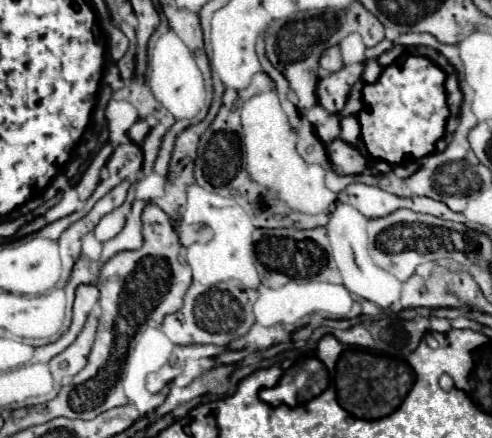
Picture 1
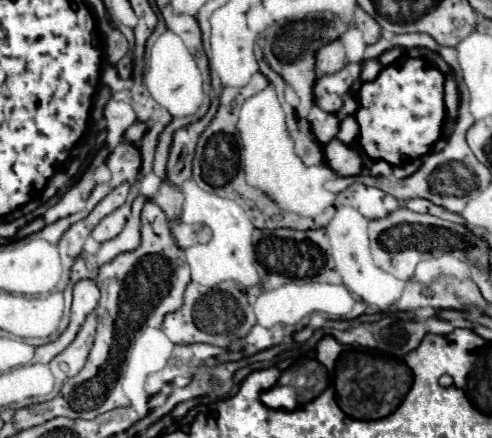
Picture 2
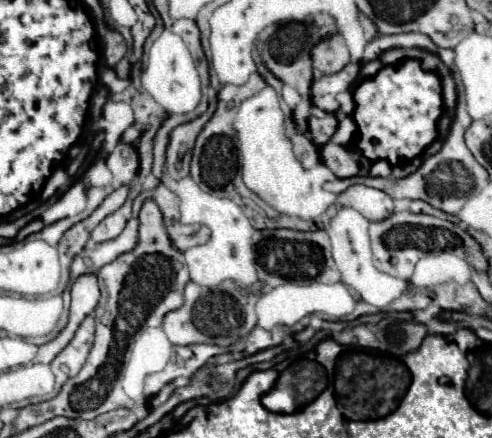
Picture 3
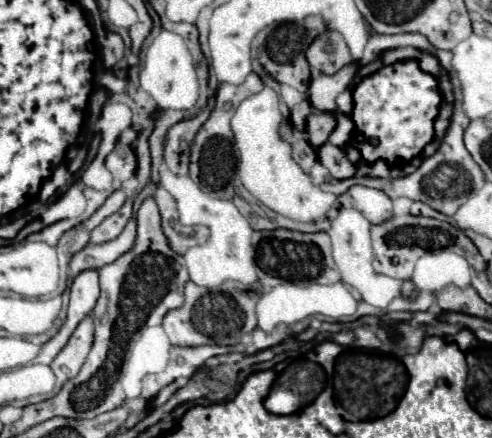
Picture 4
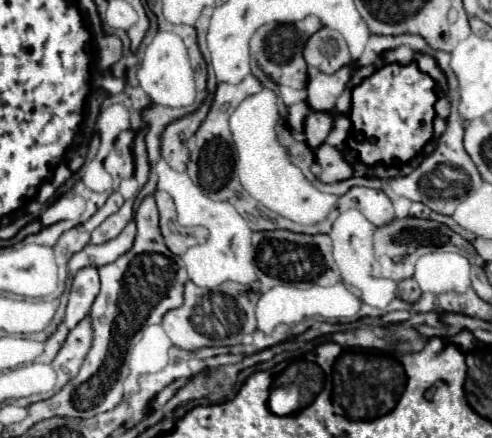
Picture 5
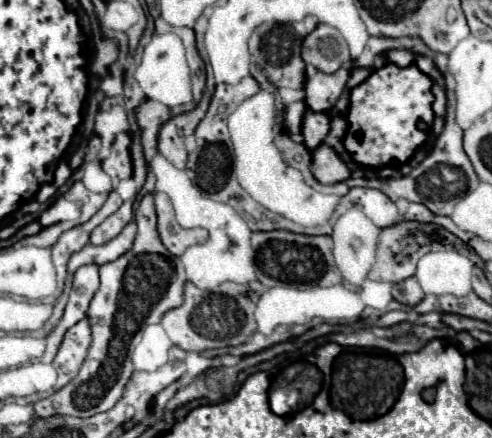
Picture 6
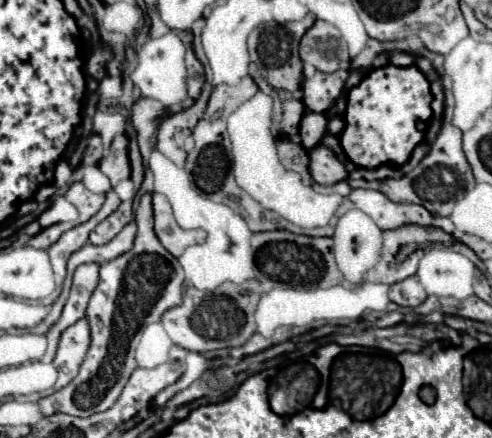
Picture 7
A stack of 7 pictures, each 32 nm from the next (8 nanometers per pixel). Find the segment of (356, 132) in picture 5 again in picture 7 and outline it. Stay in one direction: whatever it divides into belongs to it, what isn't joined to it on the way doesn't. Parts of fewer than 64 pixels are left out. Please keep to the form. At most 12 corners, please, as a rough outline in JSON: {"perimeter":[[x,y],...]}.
{"perimeter":[[386,64],[348,94],[354,164],[402,166],[432,120],[430,82]]}

